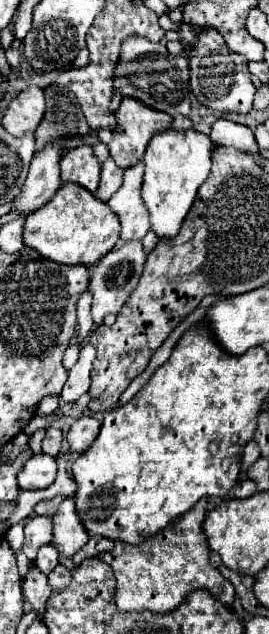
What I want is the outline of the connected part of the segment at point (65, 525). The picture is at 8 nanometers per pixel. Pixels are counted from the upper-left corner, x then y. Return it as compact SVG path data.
M66 498L52 520L54 520L52 546L58 550L58 554L72 558L88 542L88 534L84 534L84 526L80 526L80 518L76 518L74 498Z

